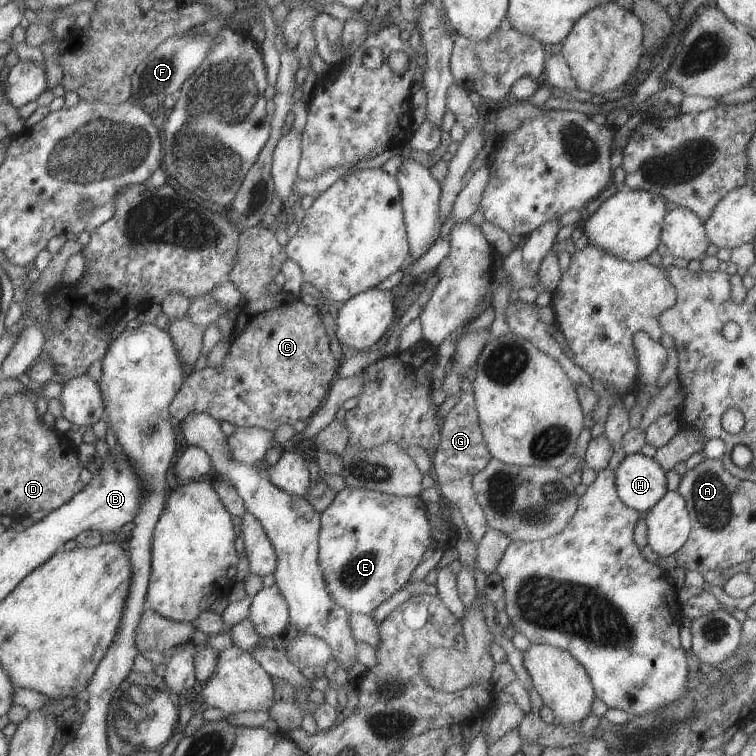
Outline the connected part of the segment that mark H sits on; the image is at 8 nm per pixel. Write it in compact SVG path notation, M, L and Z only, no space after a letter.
M642 453L625 455L614 470L617 494L625 506L648 511L667 492L665 471Z

